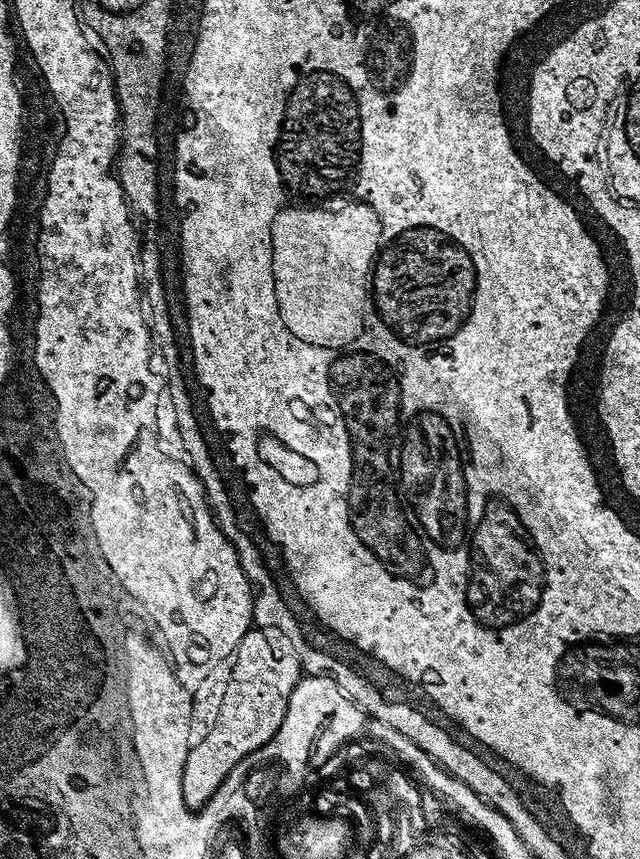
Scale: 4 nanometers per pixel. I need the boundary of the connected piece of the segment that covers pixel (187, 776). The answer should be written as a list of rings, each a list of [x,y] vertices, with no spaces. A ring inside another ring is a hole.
[[[253,626],[248,629],[231,661],[232,673],[220,700],[216,729],[189,747],[182,770],[182,798],[190,809],[203,809],[230,770],[247,755],[270,742],[282,726],[288,699],[302,679],[302,669],[296,653],[283,643],[276,644],[275,635],[268,635],[272,634],[263,628]]]

